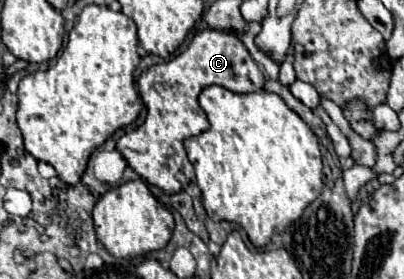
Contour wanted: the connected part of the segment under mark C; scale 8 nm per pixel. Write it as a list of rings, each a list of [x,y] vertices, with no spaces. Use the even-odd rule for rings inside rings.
[[[215,29],[199,31],[189,47],[167,63],[159,63],[141,73],[137,81],[139,95],[147,107],[147,117],[141,127],[125,133],[117,141],[117,151],[127,161],[127,165],[143,177],[147,183],[159,187],[163,193],[179,193],[183,183],[177,179],[183,173],[185,181],[195,179],[193,165],[187,159],[183,141],[187,137],[203,133],[209,123],[205,121],[205,111],[199,107],[199,93],[209,85],[219,85],[235,93],[251,93],[263,89],[265,75],[253,61],[241,39],[233,33],[221,33]]]

